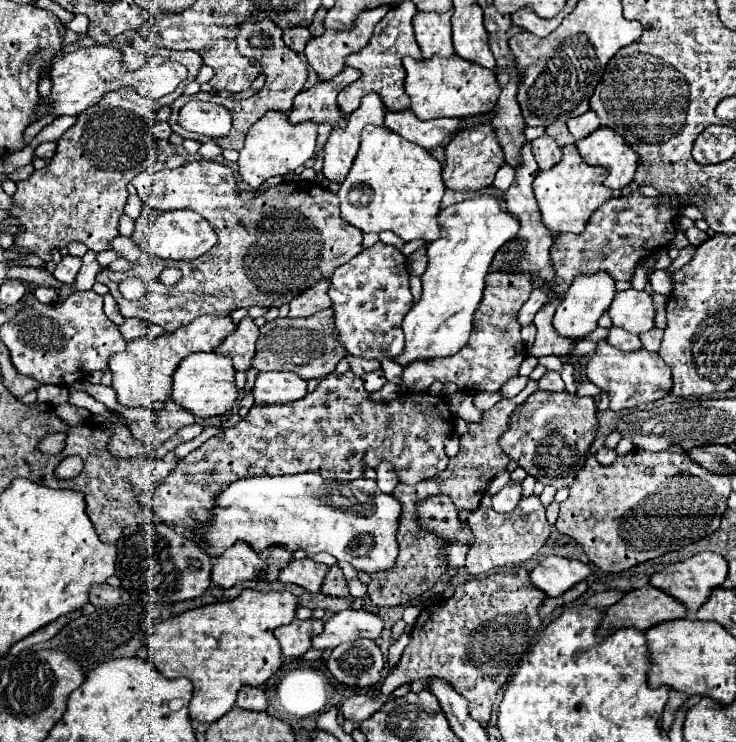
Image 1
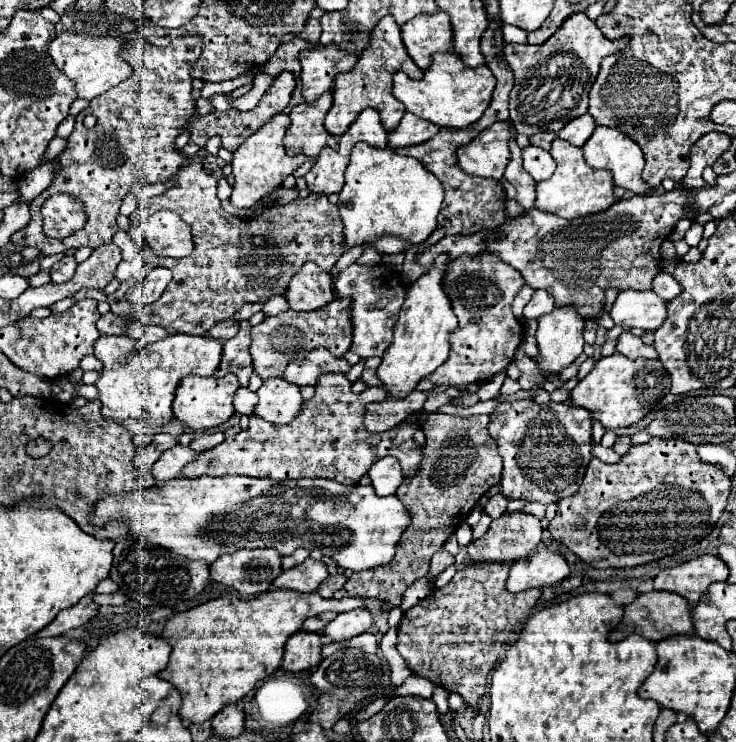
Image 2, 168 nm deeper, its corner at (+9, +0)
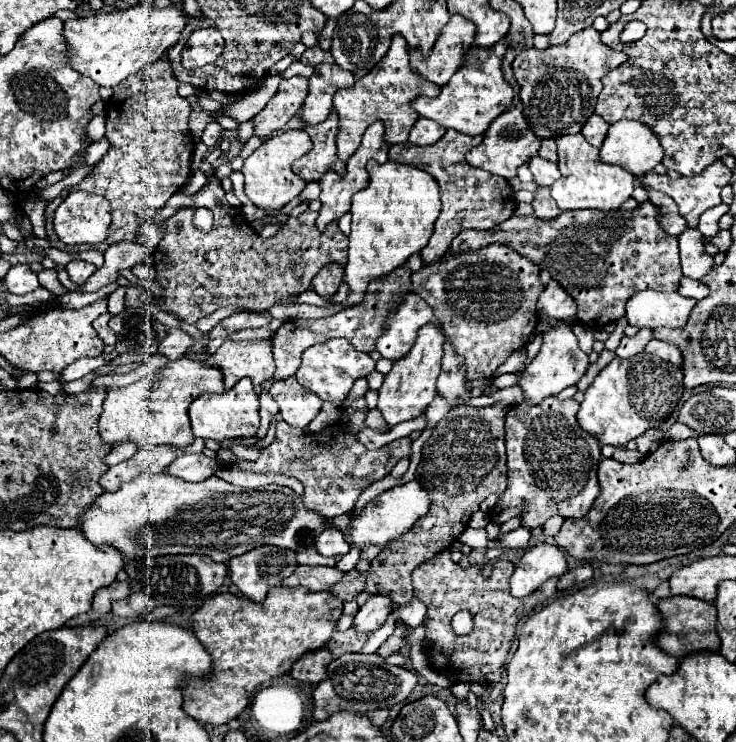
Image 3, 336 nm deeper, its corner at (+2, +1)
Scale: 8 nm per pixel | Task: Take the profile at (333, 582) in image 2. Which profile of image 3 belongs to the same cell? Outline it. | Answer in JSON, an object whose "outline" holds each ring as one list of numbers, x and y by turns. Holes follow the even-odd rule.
{"outline":[[357,569,345,573,343,579,331,587,331,591,343,601,353,601,359,593,365,591,365,573,359,573]]}

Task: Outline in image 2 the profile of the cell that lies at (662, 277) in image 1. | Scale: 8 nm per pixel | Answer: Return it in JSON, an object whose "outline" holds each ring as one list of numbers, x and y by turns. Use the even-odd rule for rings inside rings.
{"outline":[[660,272,660,274,656,274,656,278,652,280,652,292,658,294,660,298,664,298,664,300,672,300,672,298,676,298,676,296,682,292,682,288,680,288,680,284,672,278,672,274]]}

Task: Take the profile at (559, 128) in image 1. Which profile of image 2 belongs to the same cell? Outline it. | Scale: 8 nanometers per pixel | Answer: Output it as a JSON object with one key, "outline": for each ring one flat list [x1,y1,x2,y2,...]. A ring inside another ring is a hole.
{"outline":[[538,132,538,134,530,136,530,144,536,144,536,146,540,146,540,148,548,150,548,148,550,148,550,144,554,142,554,138,556,138,556,134,554,134,554,132]]}

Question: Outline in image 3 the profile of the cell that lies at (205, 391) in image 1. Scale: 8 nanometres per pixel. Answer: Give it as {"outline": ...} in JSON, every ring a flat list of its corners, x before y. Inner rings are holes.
{"outline":[[241,379,231,391,225,391,221,395,201,395,191,403,189,419,193,435,201,439,225,441,237,437,255,437,259,429,259,397,253,391,251,379]]}

